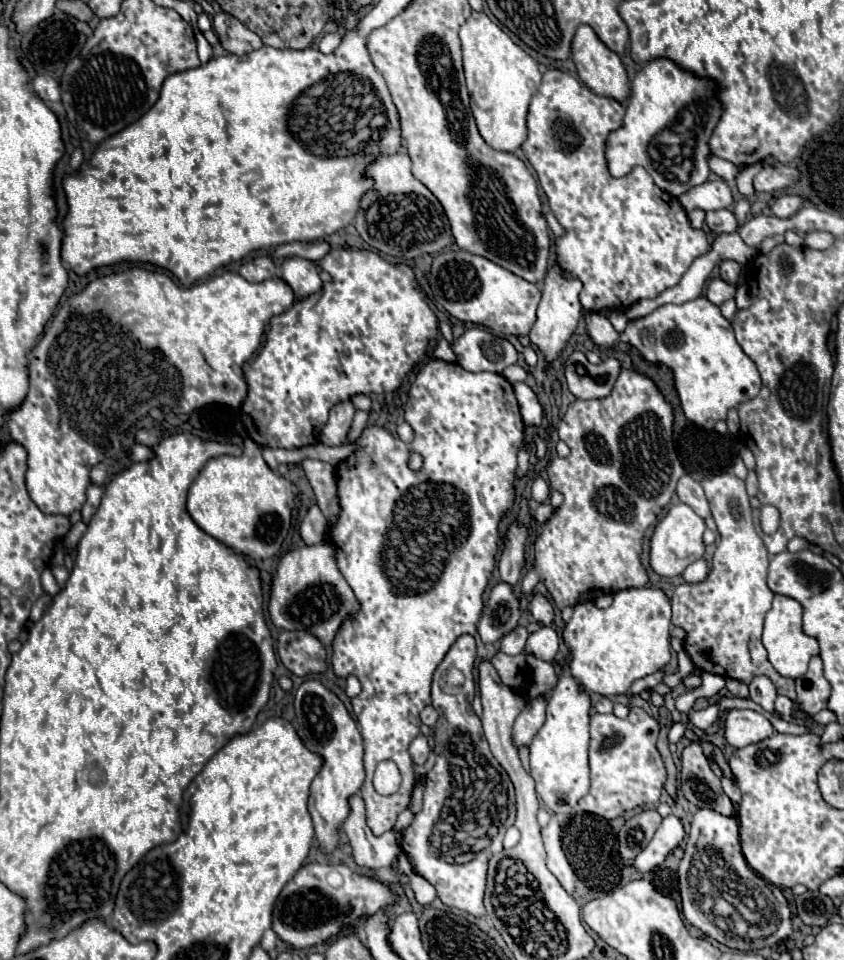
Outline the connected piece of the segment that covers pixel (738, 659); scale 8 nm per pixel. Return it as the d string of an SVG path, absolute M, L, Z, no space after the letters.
M720 473L720 475L704 479L702 487L706 491L712 517L718 525L720 543L714 551L712 569L710 569L706 579L702 583L682 583L676 587L676 591L672 595L672 623L686 631L684 649L690 655L696 669L716 673L722 677L730 677L730 679L738 679L742 683L750 683L750 679L754 679L758 675L766 675L774 683L776 691L780 695L786 695L794 703L792 705L792 717L796 721L808 721L810 715L806 715L806 711L802 711L802 707L798 707L798 699L796 699L796 691L794 691L794 679L786 679L786 677L778 675L778 671L774 671L772 663L768 661L766 649L762 645L764 617L772 607L774 593L766 585L768 551L766 551L762 539L756 535L756 529L752 523L752 509L748 503L744 481L740 481L738 477L734 477L730 473Z

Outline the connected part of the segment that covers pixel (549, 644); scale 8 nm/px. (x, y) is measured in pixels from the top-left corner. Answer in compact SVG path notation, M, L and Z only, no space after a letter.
M540 627L536 633L530 633L530 637L526 641L526 653L534 655L542 661L554 663L558 645L560 645L558 633L552 627Z

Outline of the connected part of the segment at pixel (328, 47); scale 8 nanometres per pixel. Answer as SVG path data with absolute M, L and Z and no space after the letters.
M326 33L324 37L322 37L322 41L320 41L320 45L318 45L318 49L322 51L322 53L332 53L338 45L340 45L340 33Z

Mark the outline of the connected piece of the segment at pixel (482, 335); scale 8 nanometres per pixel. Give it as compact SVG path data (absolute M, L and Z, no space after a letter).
M470 327L454 341L456 363L466 371L502 373L518 361L518 353L510 341L492 335L488 329Z

